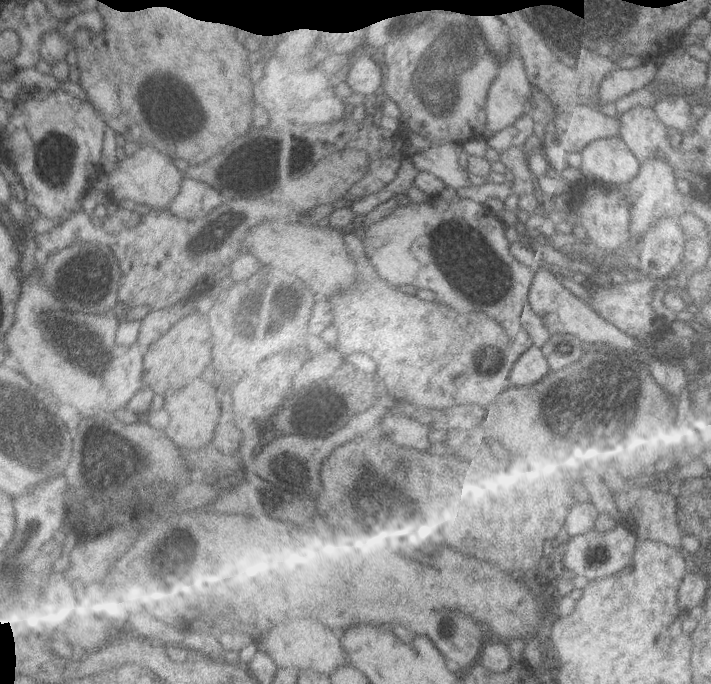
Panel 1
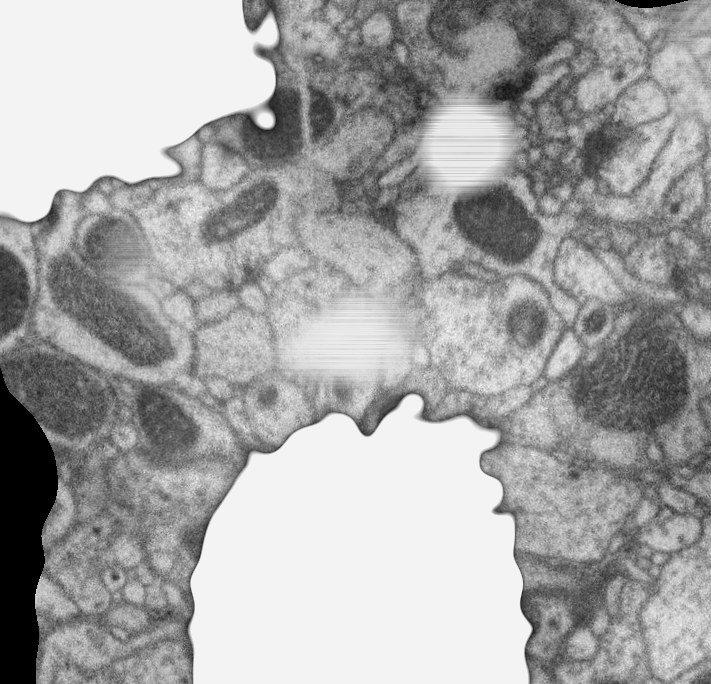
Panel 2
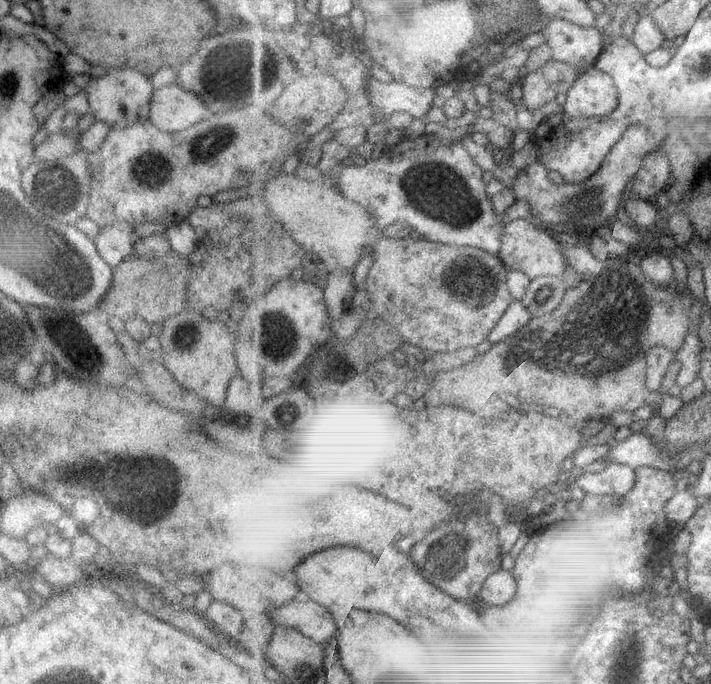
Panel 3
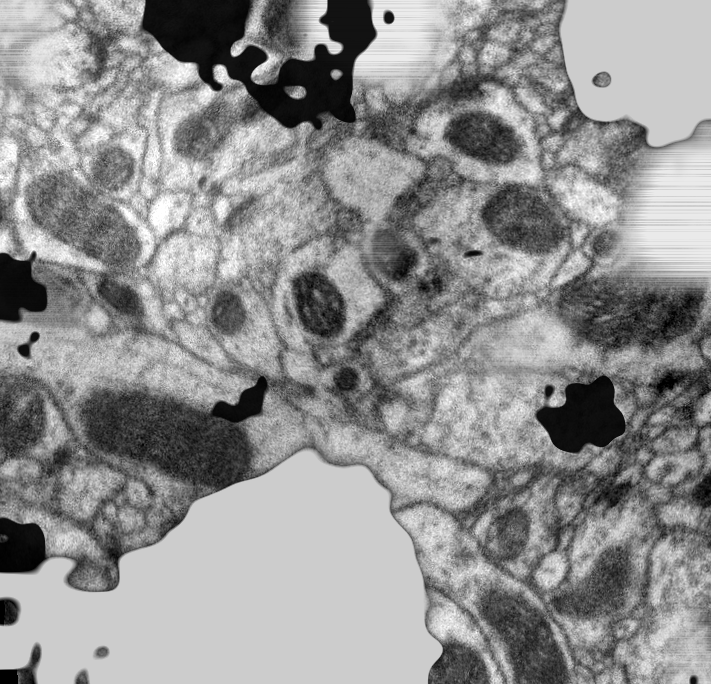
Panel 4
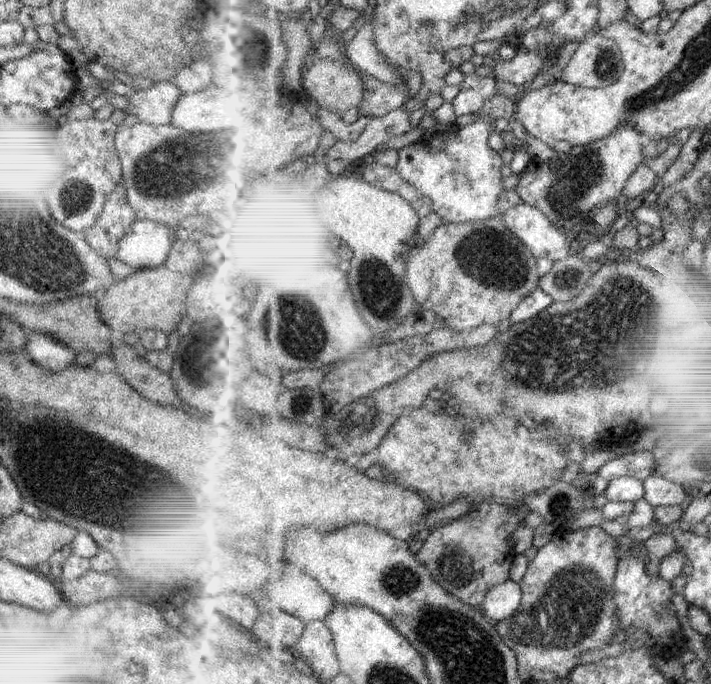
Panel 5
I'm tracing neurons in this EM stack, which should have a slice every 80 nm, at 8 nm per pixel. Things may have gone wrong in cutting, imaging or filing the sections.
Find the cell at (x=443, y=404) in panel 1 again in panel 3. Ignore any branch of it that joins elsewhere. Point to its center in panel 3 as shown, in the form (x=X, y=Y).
(x=442, y=297)

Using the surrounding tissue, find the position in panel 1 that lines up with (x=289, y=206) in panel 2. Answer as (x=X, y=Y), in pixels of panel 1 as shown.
(x=259, y=225)

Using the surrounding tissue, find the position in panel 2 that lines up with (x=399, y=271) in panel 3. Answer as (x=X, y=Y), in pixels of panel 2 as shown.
(x=456, y=309)

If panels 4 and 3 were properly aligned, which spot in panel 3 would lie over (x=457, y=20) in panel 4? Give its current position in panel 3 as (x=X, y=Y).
(x=424, y=75)

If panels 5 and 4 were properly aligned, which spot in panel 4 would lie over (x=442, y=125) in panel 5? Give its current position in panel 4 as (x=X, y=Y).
(x=462, y=83)

